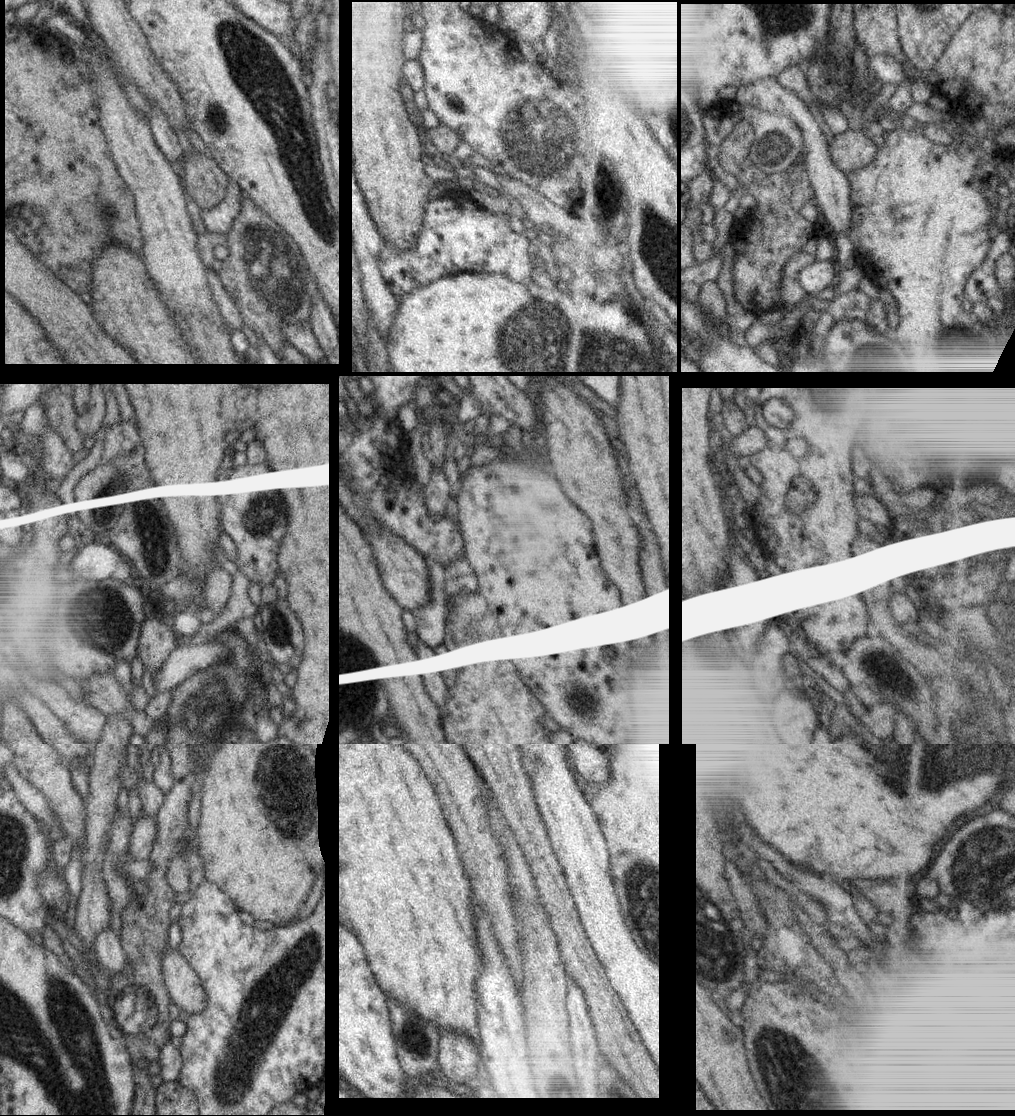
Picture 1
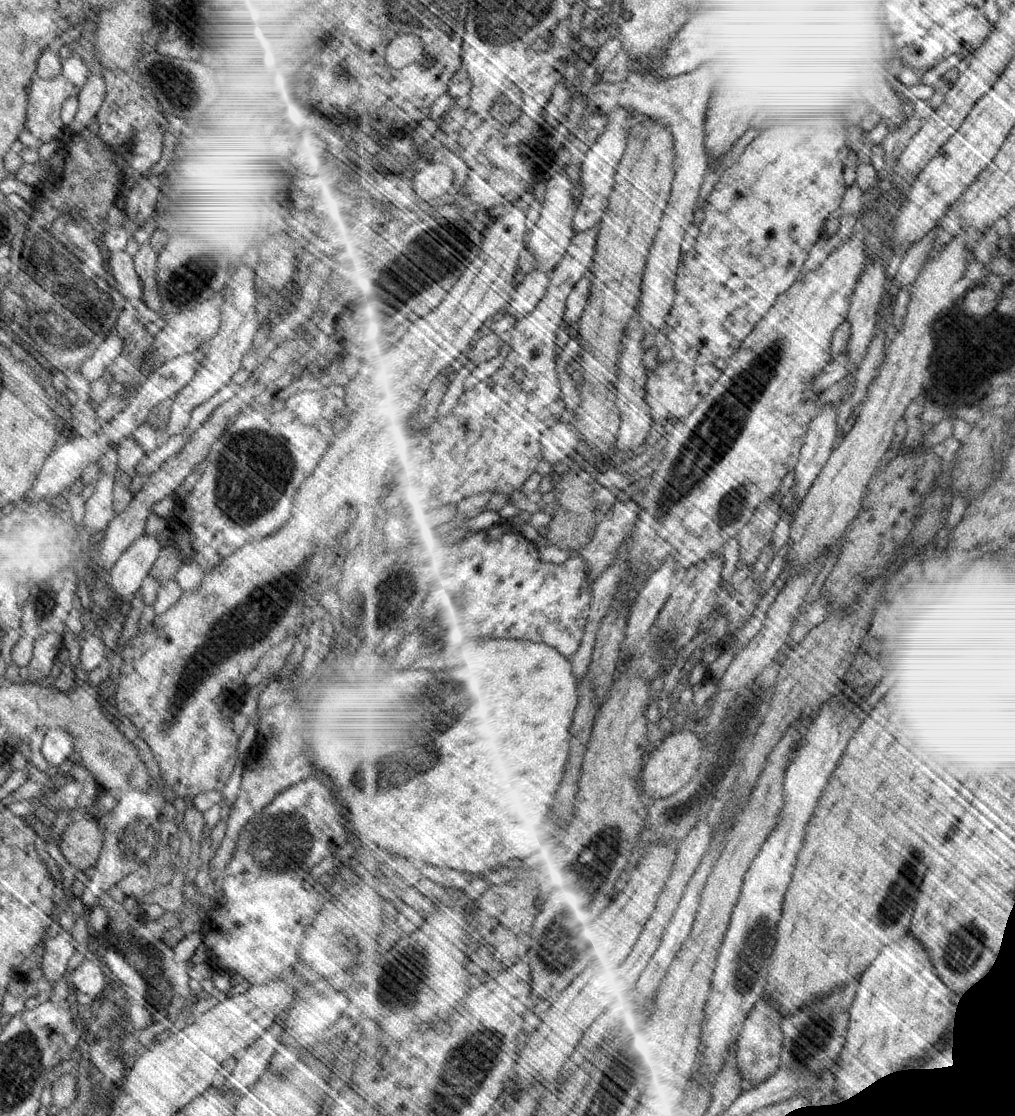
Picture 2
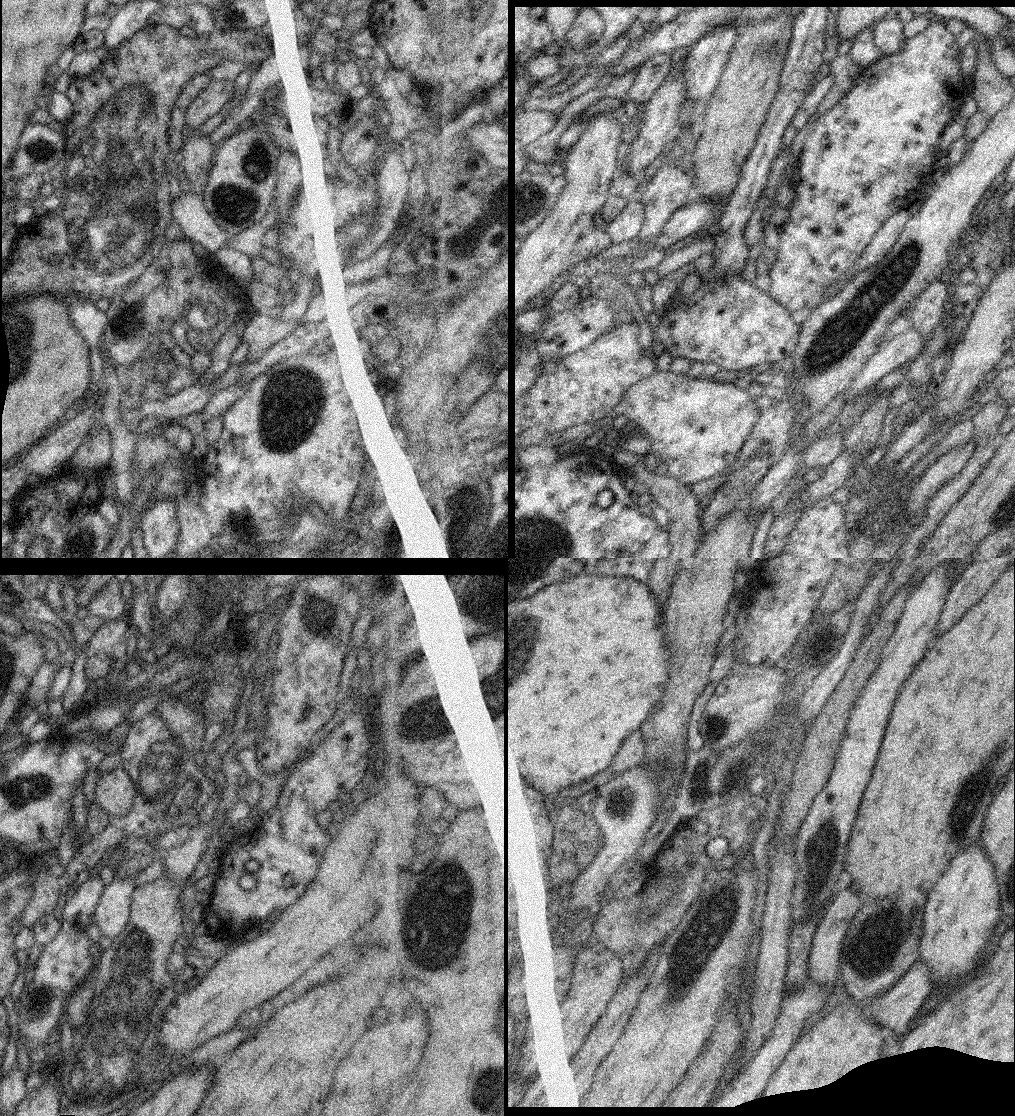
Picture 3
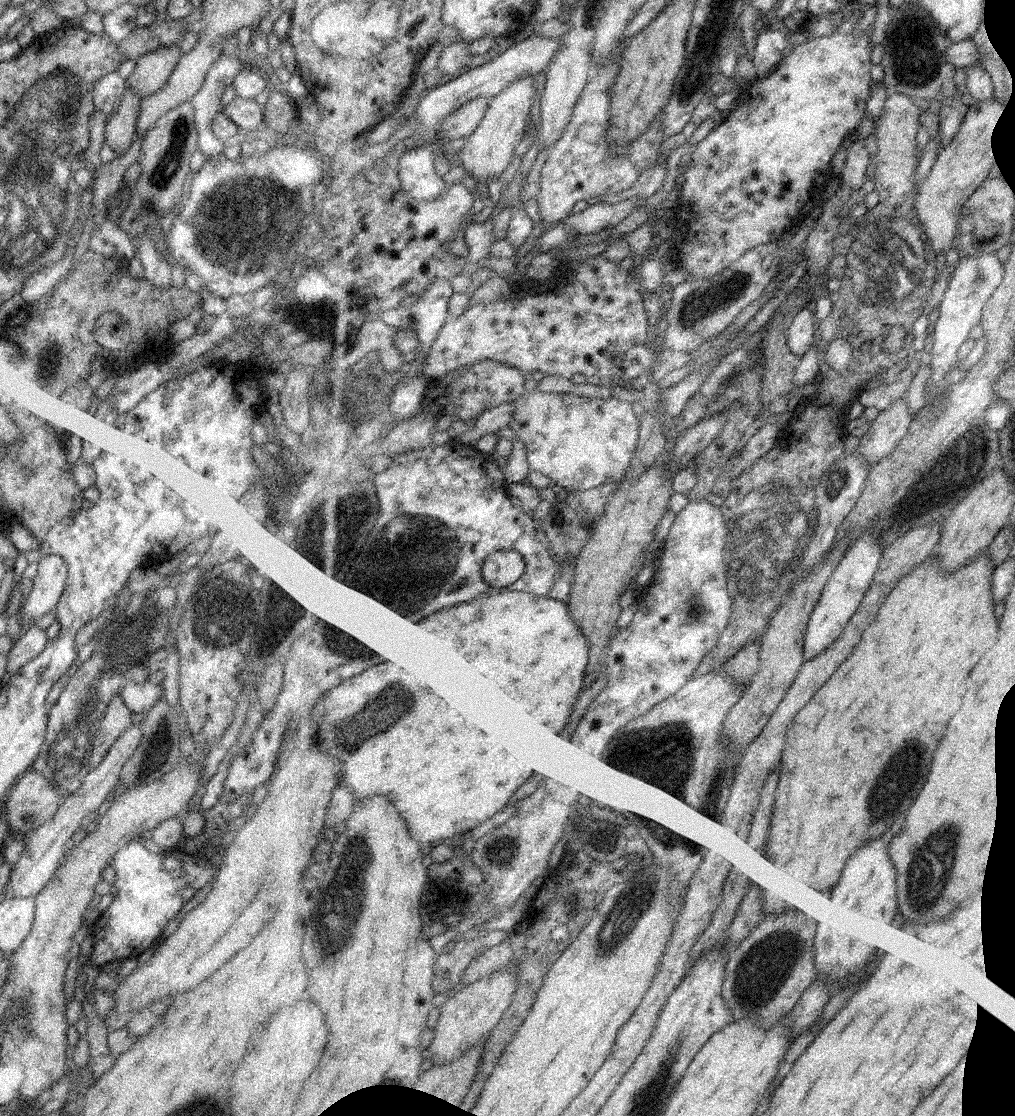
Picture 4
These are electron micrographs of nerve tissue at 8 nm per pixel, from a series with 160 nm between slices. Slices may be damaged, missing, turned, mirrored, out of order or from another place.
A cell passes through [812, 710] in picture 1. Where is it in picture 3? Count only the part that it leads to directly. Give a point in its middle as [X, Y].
[626, 229]

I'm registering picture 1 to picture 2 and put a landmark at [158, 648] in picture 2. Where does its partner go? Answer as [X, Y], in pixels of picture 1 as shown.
[83, 1041]

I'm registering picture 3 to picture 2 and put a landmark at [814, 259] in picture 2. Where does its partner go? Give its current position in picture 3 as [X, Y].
[906, 217]

